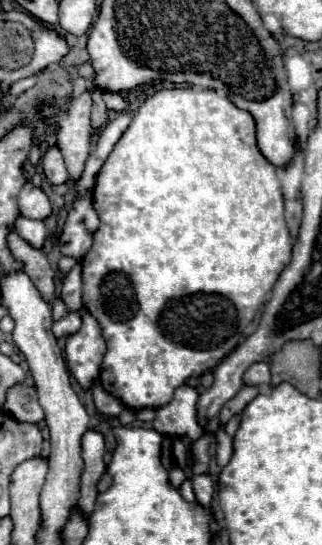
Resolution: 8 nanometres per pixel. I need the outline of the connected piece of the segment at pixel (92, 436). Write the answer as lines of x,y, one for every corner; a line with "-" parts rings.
88,431
82,437
82,459
86,463
86,471
82,473
82,495
78,501
78,511
84,517
90,517
96,503
96,483
100,475
106,471
104,463
104,439
96,431

